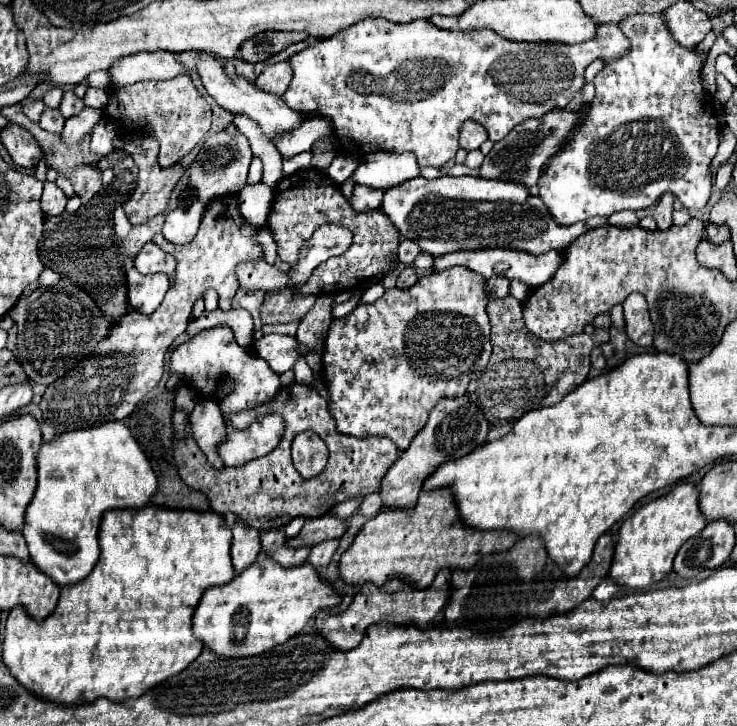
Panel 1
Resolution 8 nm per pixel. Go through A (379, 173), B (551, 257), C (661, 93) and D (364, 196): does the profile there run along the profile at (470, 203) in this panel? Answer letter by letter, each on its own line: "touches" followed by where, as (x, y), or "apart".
A: touches (402, 182)
B: touches (499, 247)
C: touches (553, 218)
D: touches (381, 199)

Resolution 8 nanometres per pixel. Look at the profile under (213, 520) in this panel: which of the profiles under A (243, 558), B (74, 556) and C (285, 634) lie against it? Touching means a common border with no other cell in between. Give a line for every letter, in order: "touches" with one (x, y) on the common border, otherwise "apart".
A: touches (231, 544)
B: touches (98, 539)
C: touches (196, 607)

